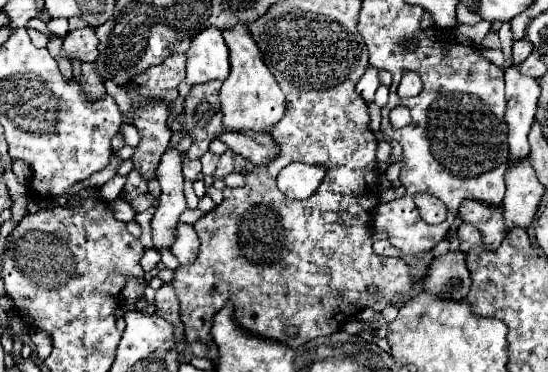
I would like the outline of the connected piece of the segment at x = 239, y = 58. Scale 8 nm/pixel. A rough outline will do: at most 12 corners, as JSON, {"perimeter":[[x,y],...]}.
{"perimeter":[[249,24],[223,30],[231,72],[219,100],[227,130],[269,132],[285,94]]}

